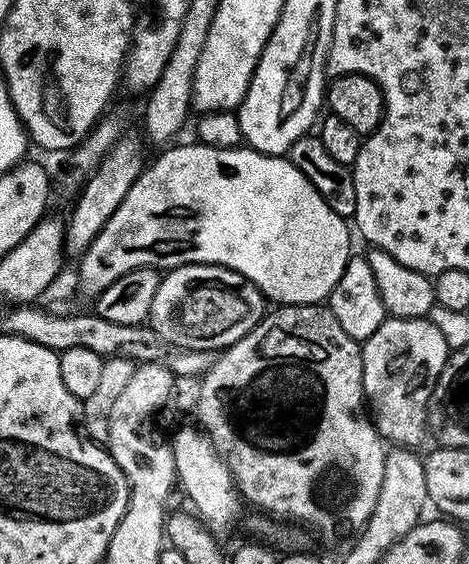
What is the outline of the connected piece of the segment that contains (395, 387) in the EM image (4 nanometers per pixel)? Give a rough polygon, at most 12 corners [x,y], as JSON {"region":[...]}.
{"region":[[388,318],[362,341],[363,395],[392,445],[427,436],[446,338]]}

